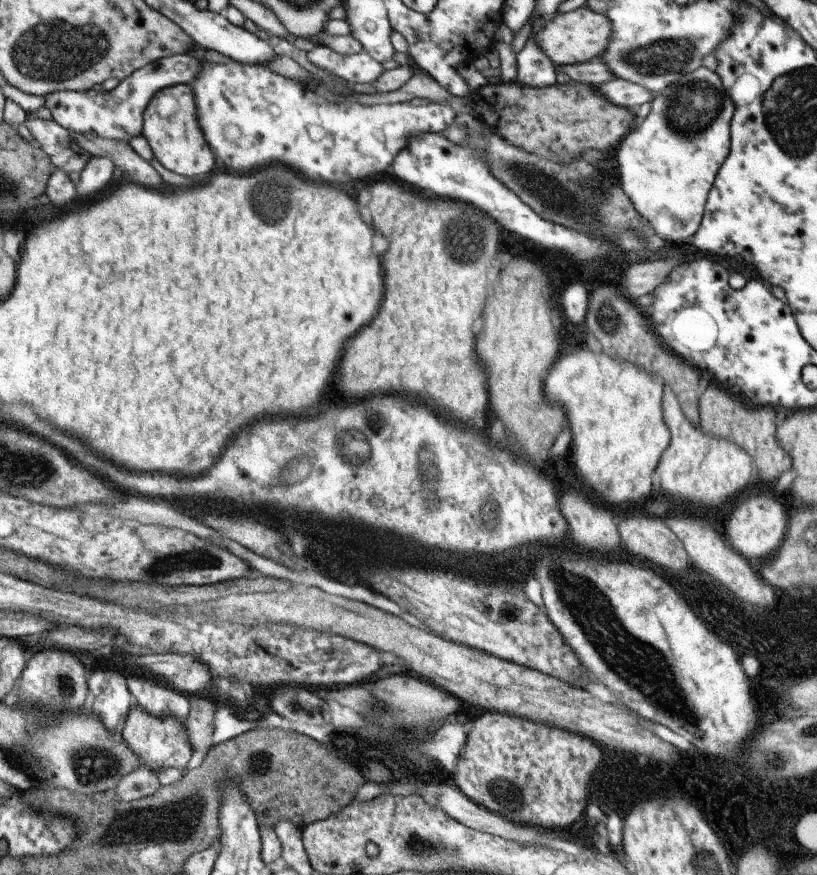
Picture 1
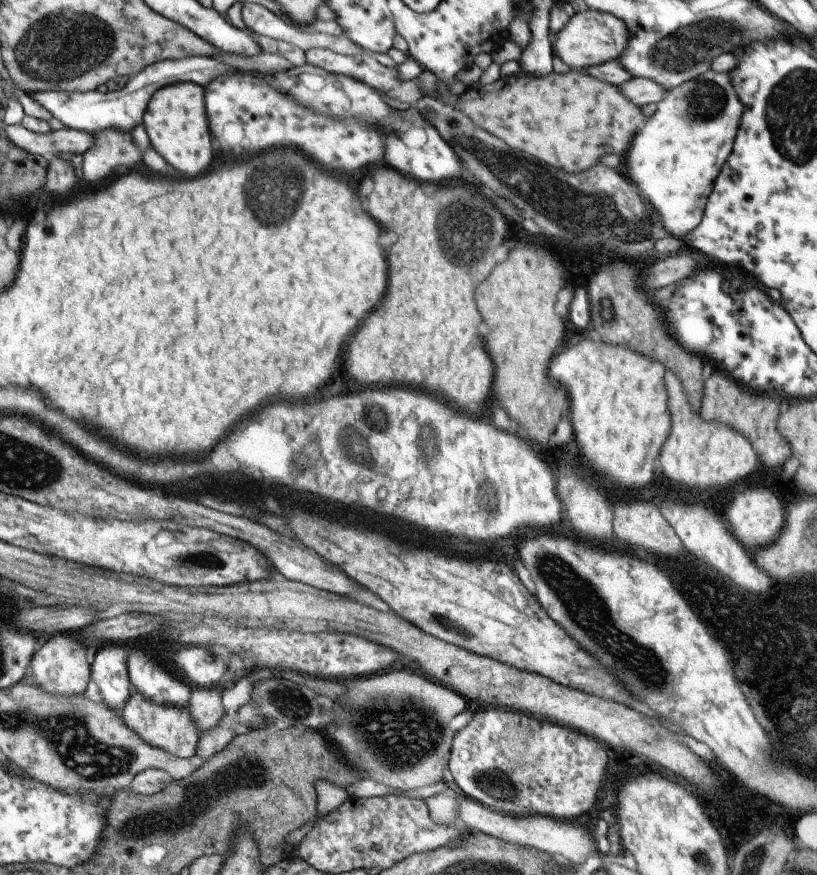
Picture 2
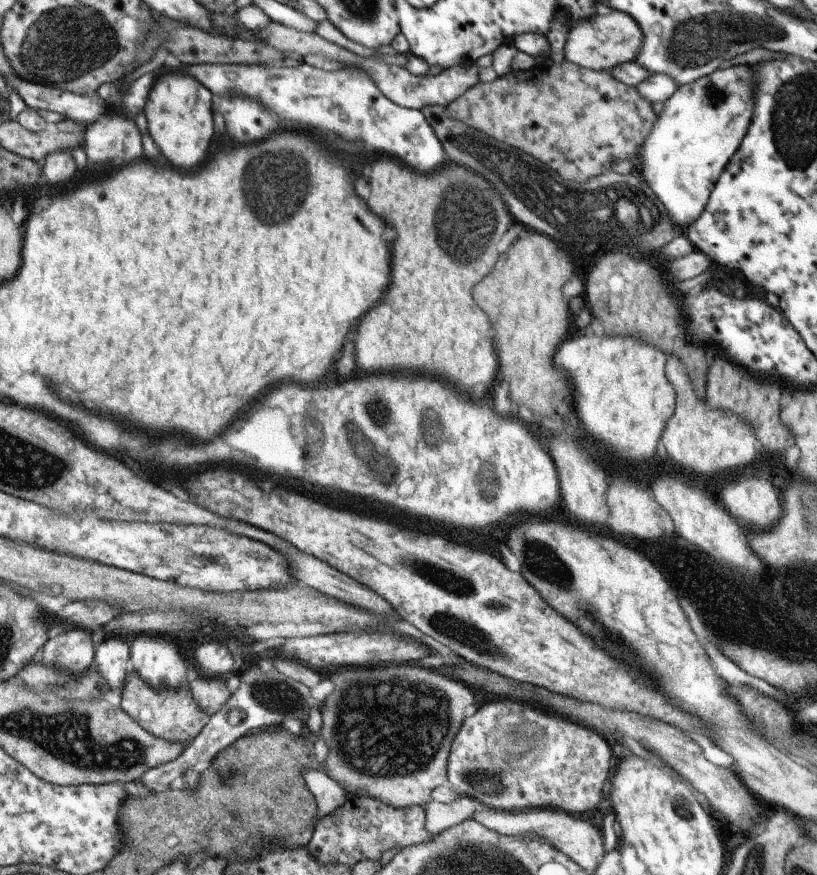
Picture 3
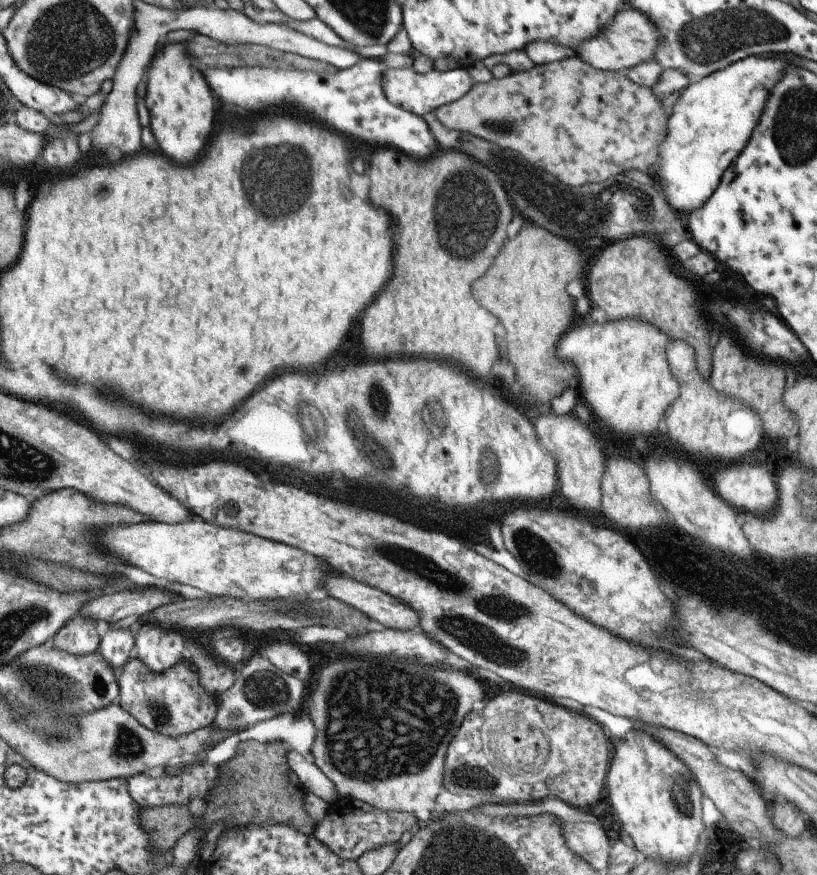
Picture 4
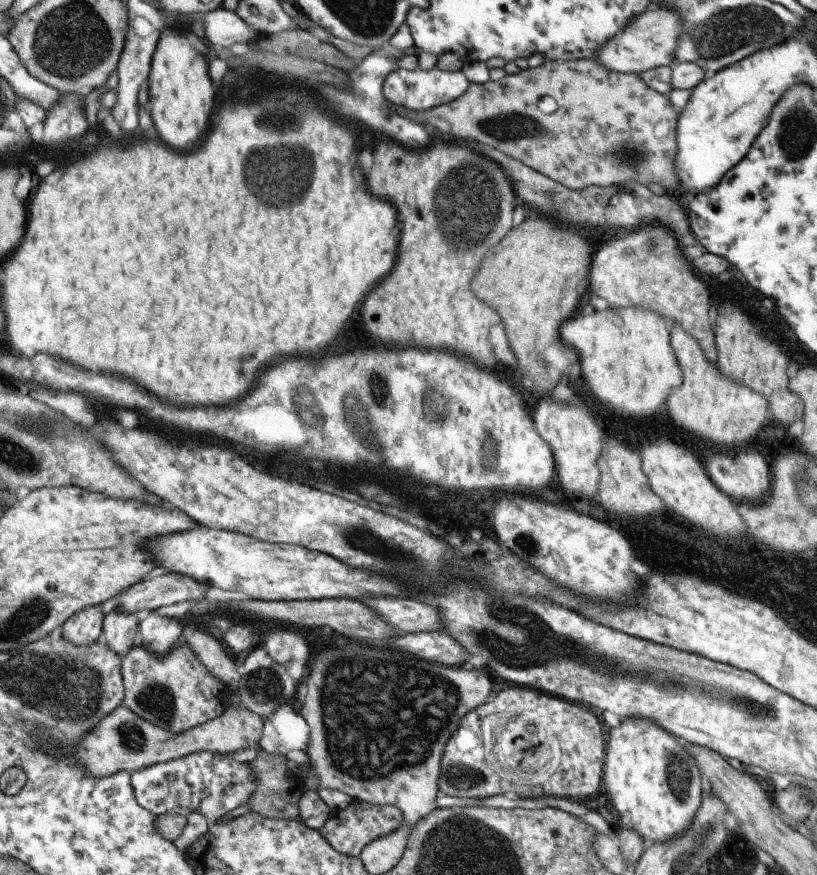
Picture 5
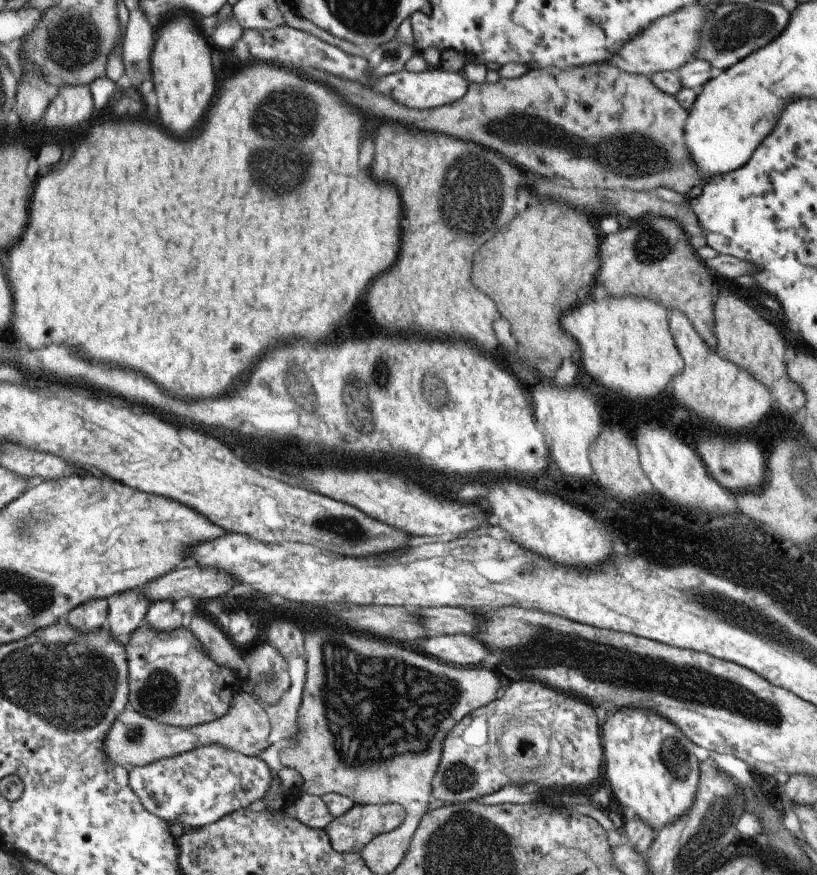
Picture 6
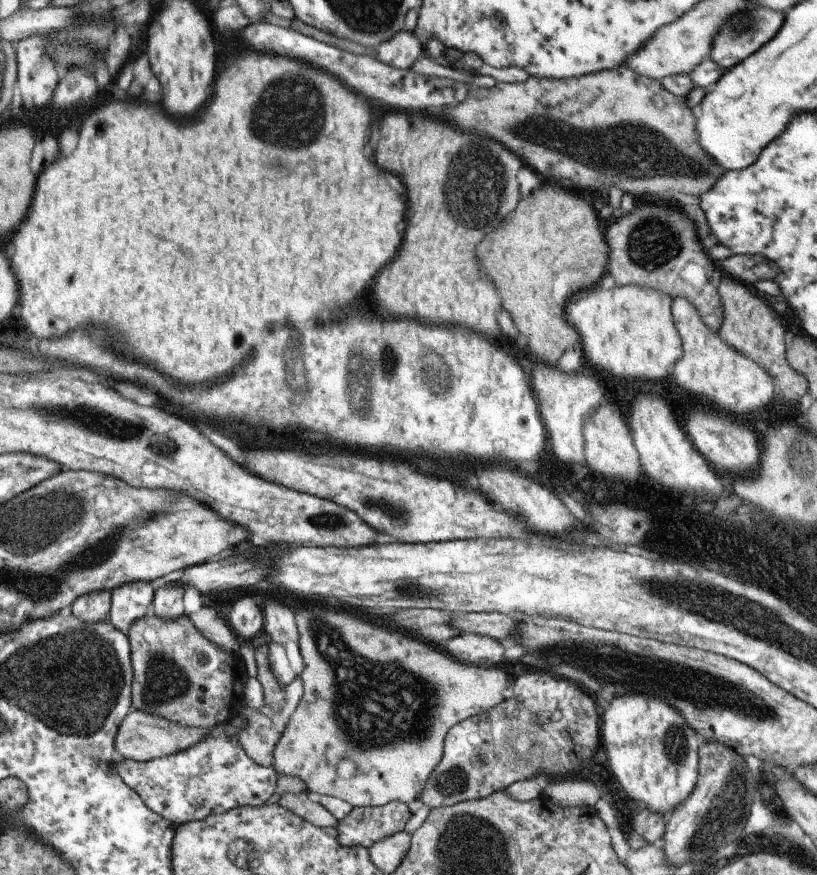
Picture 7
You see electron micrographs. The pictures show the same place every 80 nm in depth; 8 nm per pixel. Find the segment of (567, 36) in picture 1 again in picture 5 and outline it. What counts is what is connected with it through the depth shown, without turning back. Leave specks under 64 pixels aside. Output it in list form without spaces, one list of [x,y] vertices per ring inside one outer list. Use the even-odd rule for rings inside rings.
[[[661,8],[647,10],[628,21],[620,33],[611,37],[594,53],[594,58],[607,70],[634,75],[655,67],[669,67],[674,62],[672,53],[683,30],[682,20],[675,11]]]

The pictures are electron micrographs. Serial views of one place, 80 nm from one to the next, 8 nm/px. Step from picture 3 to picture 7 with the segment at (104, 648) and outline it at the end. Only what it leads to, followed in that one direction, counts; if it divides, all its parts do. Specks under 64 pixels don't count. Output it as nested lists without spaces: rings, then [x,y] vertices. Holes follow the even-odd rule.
[[[131,582],[112,591],[110,623],[123,633],[129,633],[137,622],[153,611],[156,591],[149,582]]]

